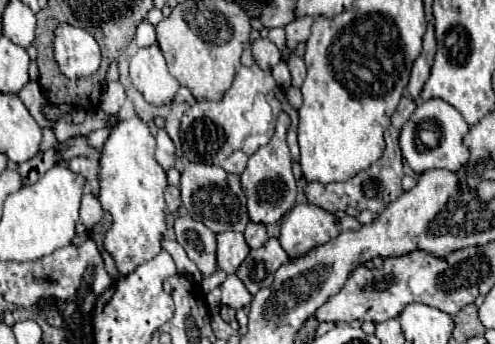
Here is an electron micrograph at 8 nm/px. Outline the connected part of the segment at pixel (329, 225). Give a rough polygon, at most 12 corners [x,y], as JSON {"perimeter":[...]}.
{"perimeter":[[298,204],[282,218],[280,244],[298,258],[342,230],[340,224],[326,210]]}

